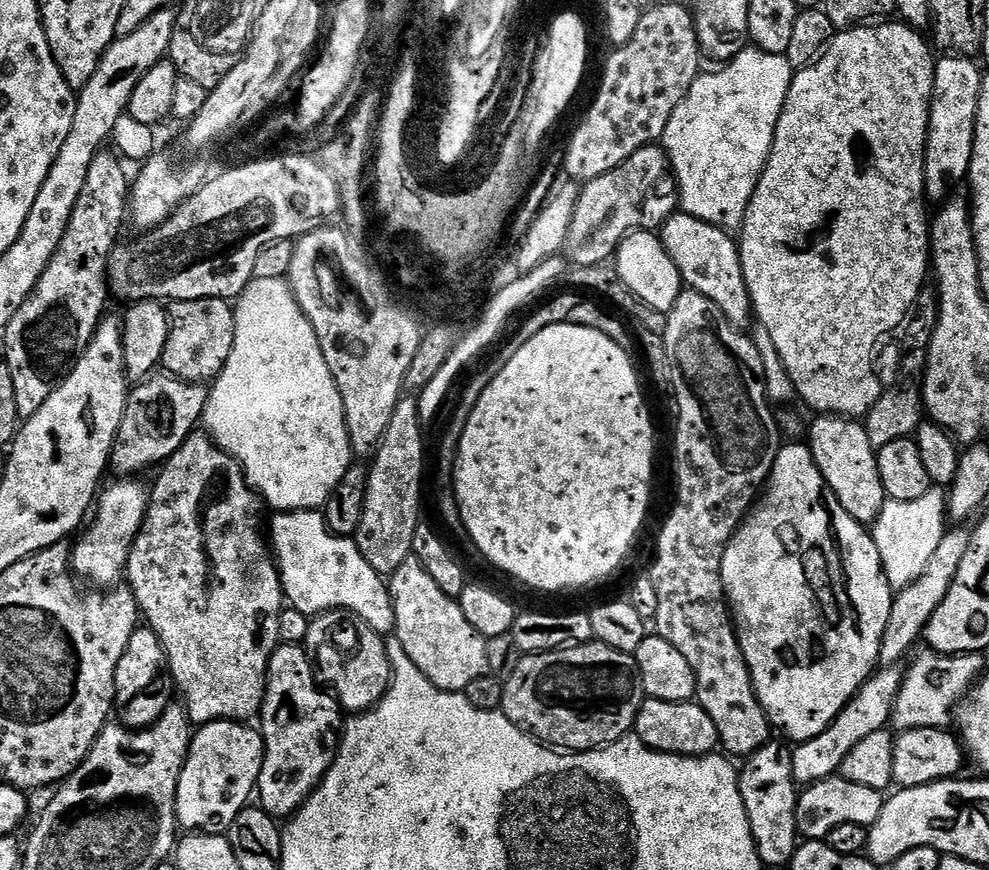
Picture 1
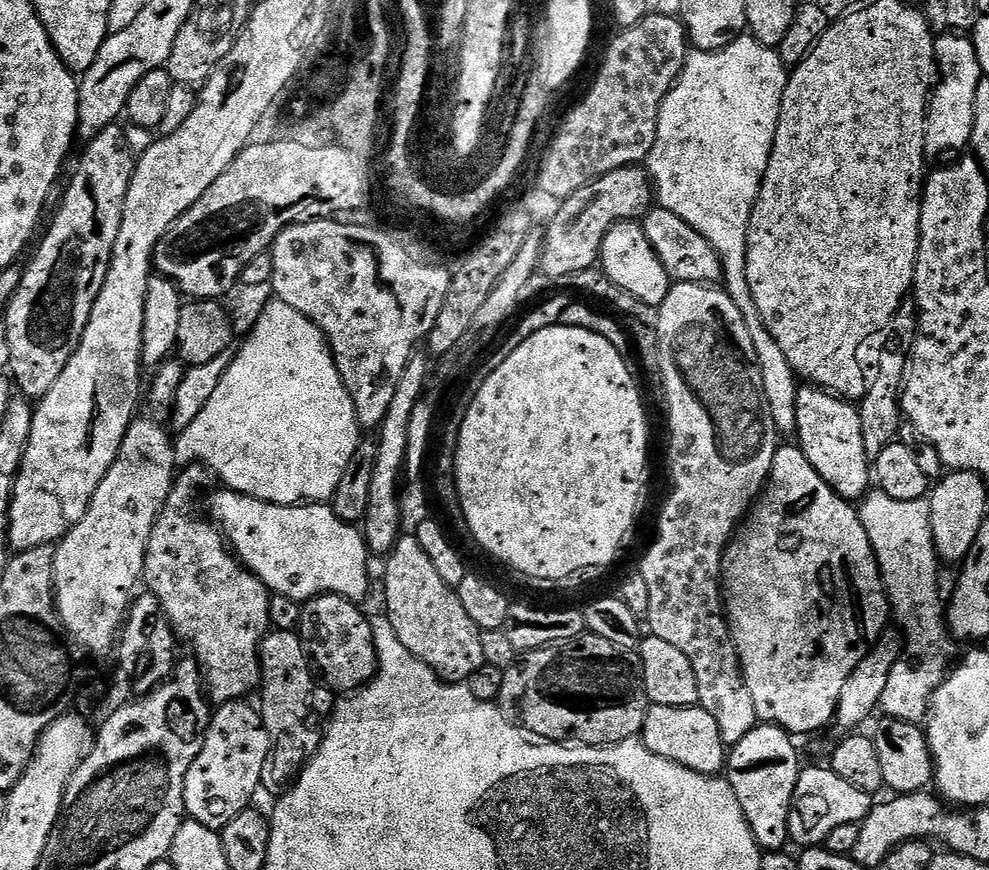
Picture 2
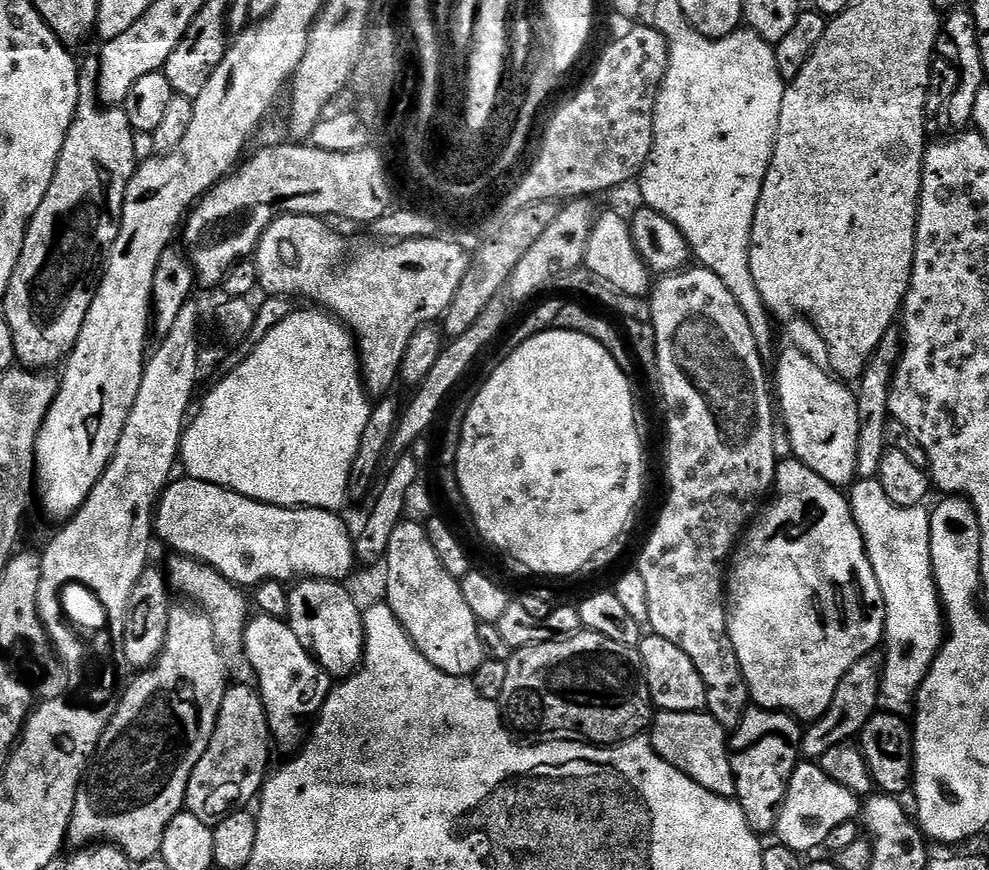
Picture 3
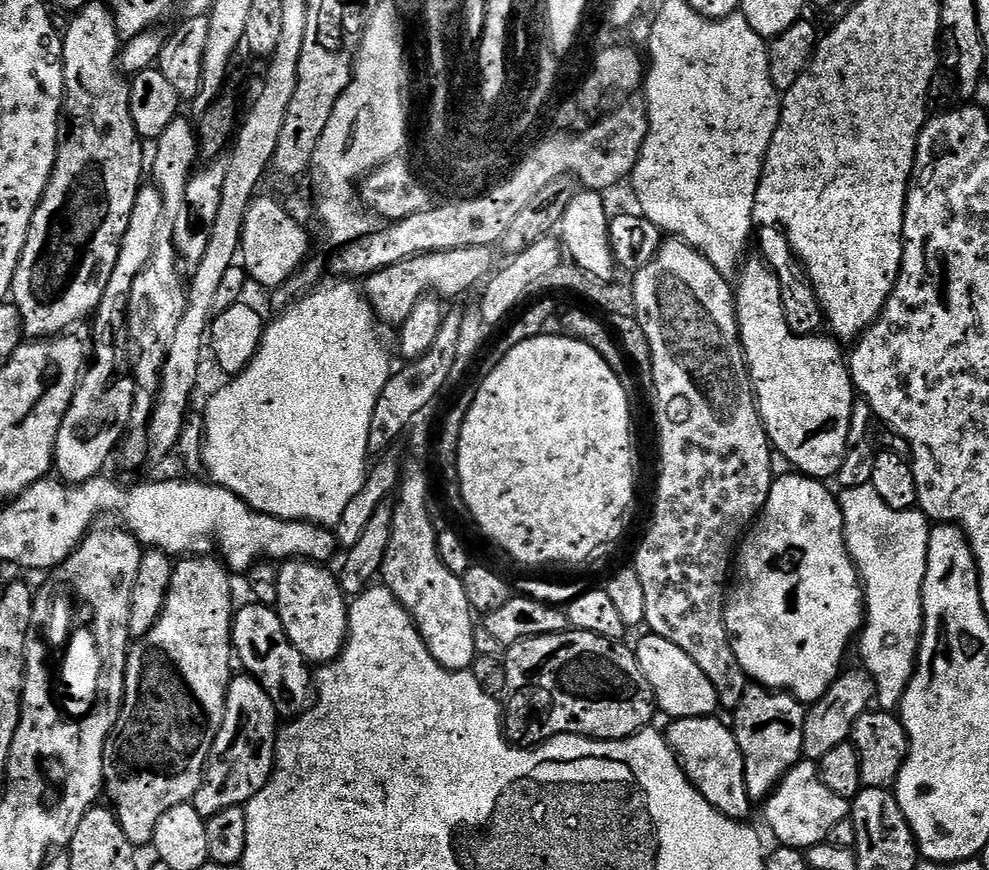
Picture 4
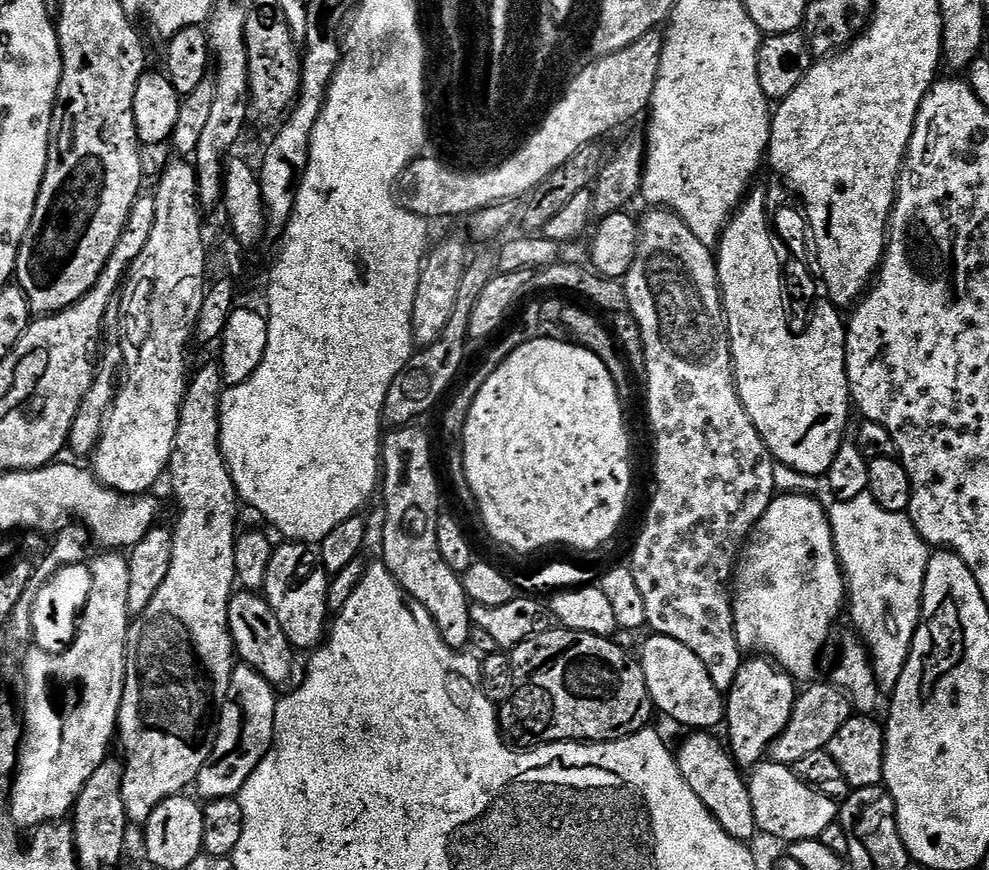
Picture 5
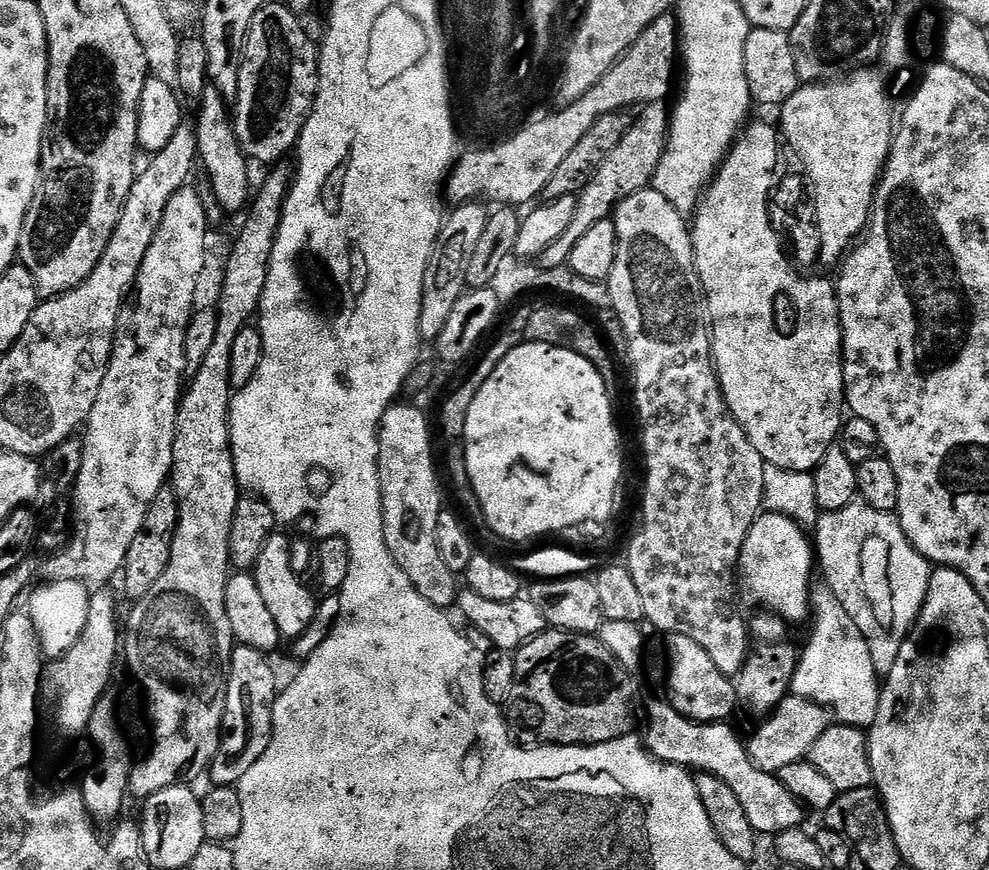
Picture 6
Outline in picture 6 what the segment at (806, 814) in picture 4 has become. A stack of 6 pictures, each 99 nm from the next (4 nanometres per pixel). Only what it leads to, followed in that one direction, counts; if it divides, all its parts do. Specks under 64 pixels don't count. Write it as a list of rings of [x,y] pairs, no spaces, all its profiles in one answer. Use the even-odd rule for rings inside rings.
[[[660,698],[648,708],[648,729],[642,732],[642,739],[648,751],[664,764],[676,764],[680,768],[716,776],[730,786],[738,802],[742,802],[742,810],[746,810],[746,818],[750,818],[750,826],[757,834],[764,835],[765,832],[772,838],[801,827],[805,823],[804,805],[796,801],[786,786],[782,786],[779,775],[758,770],[758,766],[750,762],[745,741],[736,737],[730,725],[728,722],[699,724],[697,720],[688,720],[674,710],[667,699]]]

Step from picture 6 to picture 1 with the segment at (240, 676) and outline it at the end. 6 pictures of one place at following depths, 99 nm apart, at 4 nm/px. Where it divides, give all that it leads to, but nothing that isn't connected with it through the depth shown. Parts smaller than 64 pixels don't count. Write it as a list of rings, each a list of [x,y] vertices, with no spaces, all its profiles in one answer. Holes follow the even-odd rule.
[[[215,720],[213,724],[201,724],[195,729],[184,769],[178,778],[176,791],[176,822],[185,833],[227,833],[231,823],[243,808],[249,807],[251,798],[260,782],[260,771],[264,761],[264,737],[251,723],[238,720]]]

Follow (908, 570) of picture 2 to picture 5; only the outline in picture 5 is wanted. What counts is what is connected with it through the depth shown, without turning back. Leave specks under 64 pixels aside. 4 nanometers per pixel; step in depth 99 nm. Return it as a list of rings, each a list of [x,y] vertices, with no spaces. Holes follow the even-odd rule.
[[[865,494],[850,498],[850,502],[838,500],[831,506],[833,508],[827,509],[828,521],[832,527],[836,556],[840,560],[840,571],[846,577],[846,608],[849,613],[852,611],[855,631],[872,658],[878,690],[882,694],[891,694],[898,686],[898,678],[902,678],[902,670],[906,670],[912,639],[920,624],[930,546],[920,537],[907,514],[882,510],[872,496]]]

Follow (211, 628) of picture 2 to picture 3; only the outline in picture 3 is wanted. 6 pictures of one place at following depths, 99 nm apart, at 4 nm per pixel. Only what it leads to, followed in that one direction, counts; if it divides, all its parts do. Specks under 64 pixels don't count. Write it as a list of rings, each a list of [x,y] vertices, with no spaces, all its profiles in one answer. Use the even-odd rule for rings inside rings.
[[[179,554],[171,557],[173,560],[166,567],[166,579],[173,589],[176,588],[184,596],[189,596],[191,603],[200,611],[206,613],[214,626],[214,638],[216,645],[225,657],[240,656],[244,651],[244,635],[250,619],[250,600],[246,597],[245,589],[239,584],[232,584],[218,570],[214,570],[209,564],[203,564],[200,560],[191,560],[189,556]]]

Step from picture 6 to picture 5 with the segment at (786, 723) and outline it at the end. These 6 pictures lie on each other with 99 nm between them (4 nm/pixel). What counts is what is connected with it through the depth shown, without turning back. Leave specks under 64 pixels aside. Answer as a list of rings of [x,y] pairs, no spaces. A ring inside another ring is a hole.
[[[812,682],[808,688],[796,697],[796,705],[793,706],[793,714],[786,730],[780,735],[776,743],[770,749],[770,756],[775,763],[795,766],[806,754],[814,754],[814,750],[827,749],[828,743],[846,726],[846,722],[854,714],[852,702],[848,695],[841,692],[831,682]]]

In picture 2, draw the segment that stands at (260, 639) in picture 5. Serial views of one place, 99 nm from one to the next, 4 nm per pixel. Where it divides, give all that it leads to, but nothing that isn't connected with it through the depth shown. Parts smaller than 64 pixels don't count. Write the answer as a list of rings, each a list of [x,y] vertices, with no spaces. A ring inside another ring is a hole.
[[[269,631],[260,646],[260,704],[258,711],[264,728],[271,737],[272,750],[262,766],[260,783],[263,791],[280,794],[300,775],[301,768],[320,744],[321,733],[316,732],[316,719],[320,716],[320,700],[316,697],[316,684],[312,681],[314,668],[304,650],[304,643],[296,632]]]

